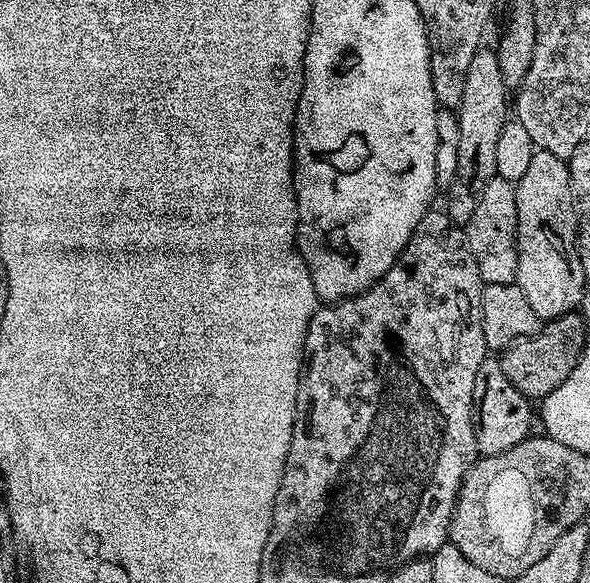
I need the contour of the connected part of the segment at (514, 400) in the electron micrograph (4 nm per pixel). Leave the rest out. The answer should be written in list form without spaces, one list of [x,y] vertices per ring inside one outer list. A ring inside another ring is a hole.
[[[501,360],[482,361],[474,380],[474,438],[479,454],[483,457],[500,455],[531,436],[530,405],[531,398],[516,391],[516,387],[508,383],[508,375],[504,375]]]

